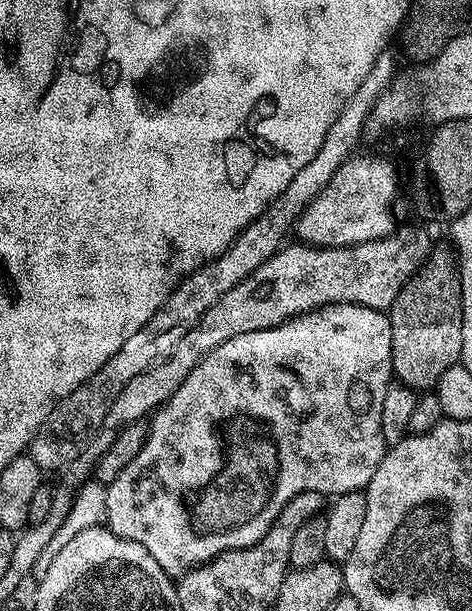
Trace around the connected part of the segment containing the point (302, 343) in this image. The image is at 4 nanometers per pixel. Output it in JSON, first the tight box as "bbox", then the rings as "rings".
{"bbox":[107,302,393,580],"rings":[[[338,302],[332,306],[321,306],[318,310],[310,310],[308,314],[298,314],[268,330],[254,330],[233,336],[233,340],[225,340],[217,348],[185,376],[185,384],[169,396],[164,406],[160,406],[150,415],[147,426],[147,439],[143,442],[141,452],[125,464],[125,472],[117,476],[107,486],[107,529],[125,540],[133,540],[161,564],[161,568],[172,579],[178,580],[196,566],[204,565],[230,550],[244,550],[261,541],[271,531],[272,524],[280,512],[301,492],[319,492],[324,496],[354,494],[366,491],[369,480],[373,480],[373,472],[377,472],[377,464],[381,464],[385,453],[385,443],[381,436],[381,403],[385,400],[385,392],[393,384],[391,369],[391,319],[384,311],[374,310],[368,306],[358,306],[348,302]]]}

